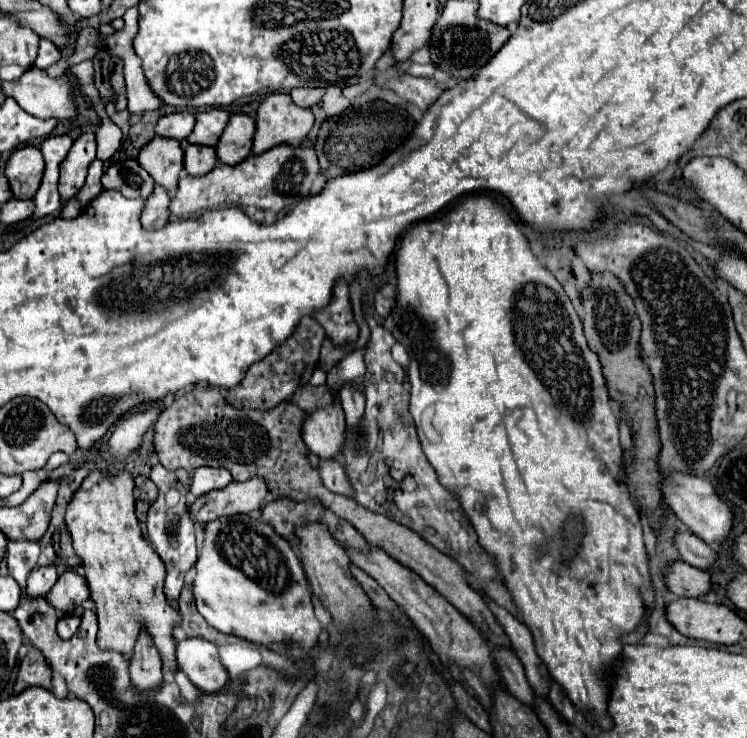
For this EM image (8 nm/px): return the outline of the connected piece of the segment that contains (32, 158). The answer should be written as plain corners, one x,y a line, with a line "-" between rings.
26,145
12,151
6,161
4,175
10,181
10,189
16,199
32,199
40,187
44,173
44,159
38,147

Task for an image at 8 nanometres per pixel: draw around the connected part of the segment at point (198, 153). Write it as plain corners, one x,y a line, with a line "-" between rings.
188,143
184,147
184,171
186,173
198,177
198,175
208,173
216,165
218,165
218,157
212,147
194,145
194,143

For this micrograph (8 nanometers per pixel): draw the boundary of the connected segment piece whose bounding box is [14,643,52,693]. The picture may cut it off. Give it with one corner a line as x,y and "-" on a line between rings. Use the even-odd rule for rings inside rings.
28,643
28,653
26,653
26,659
22,659
20,663
20,671
18,671
18,679
14,683
14,691
16,693
22,693
24,689
28,687
44,687
44,689
52,689
50,685
50,679
52,679
52,671
44,659
44,655
40,653
40,649
32,647

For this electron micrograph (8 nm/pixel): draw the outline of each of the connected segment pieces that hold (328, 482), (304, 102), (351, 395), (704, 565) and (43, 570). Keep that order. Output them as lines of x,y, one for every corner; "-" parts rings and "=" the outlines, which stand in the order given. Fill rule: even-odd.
320,459
318,463
318,471
320,471
320,477
324,481
324,485
334,491
334,493
342,493
346,497
352,497
352,487
348,483
348,477
344,473
344,467
338,459
=
294,88
290,91
290,97
292,97
292,101
296,103
296,105
300,105
300,107
308,107
308,109
312,109
316,103
320,103
322,101
322,97
324,97
325,88
=
346,381
338,395
340,395
340,401
342,401
342,409
346,413
346,423
348,425
358,425
362,421
362,415
364,415
366,397
364,397
364,393
360,393
352,385
354,385
354,381
=
678,533
676,545
678,545
682,561
694,567
700,567
700,569
710,569
716,565
718,553
708,543
704,543
700,537
690,535
690,533
=
46,565
46,567
40,567
36,571
32,571
28,575
28,585
26,585
26,595
30,599
36,599
36,597
44,597
56,583
58,575
56,575
56,567
54,565

